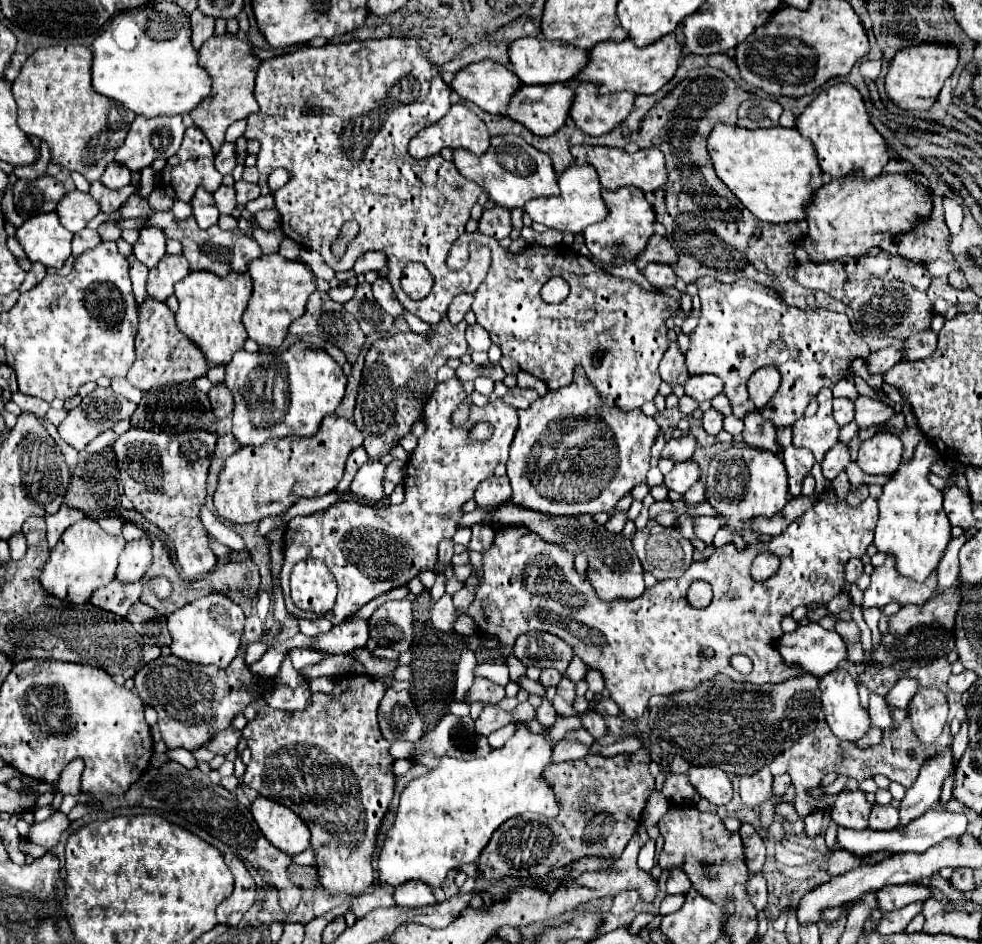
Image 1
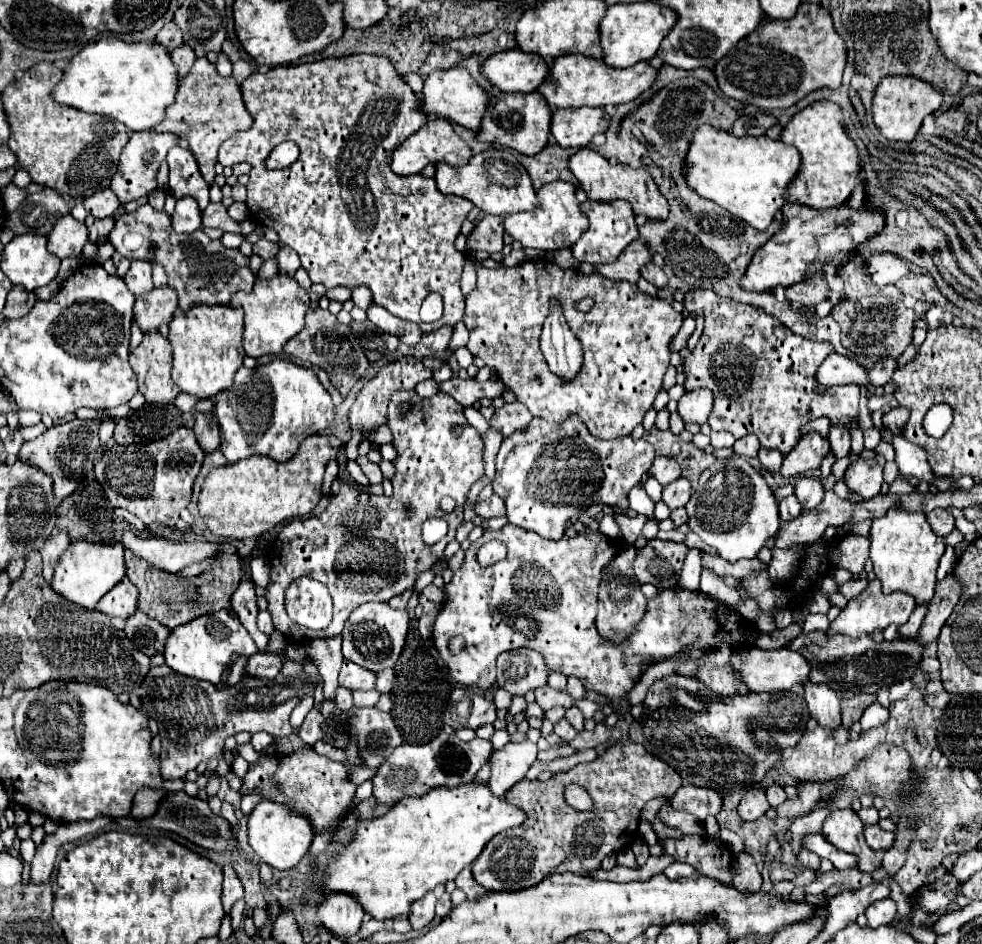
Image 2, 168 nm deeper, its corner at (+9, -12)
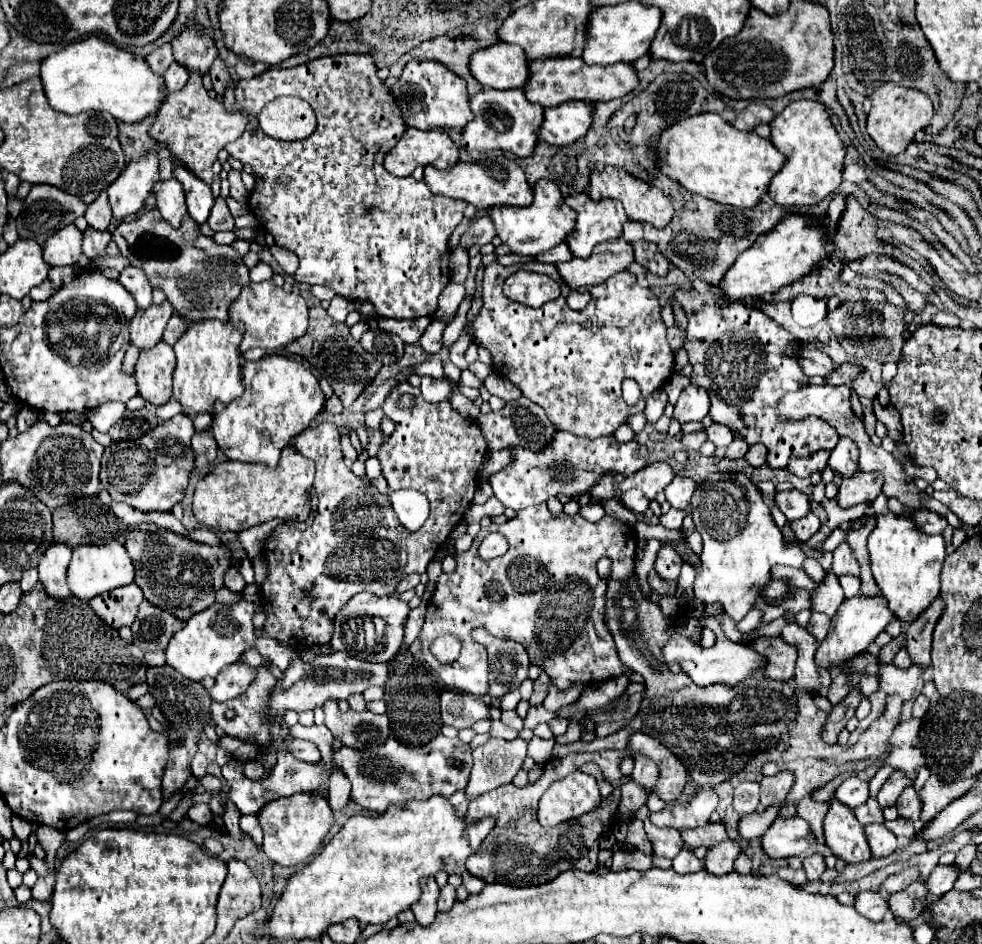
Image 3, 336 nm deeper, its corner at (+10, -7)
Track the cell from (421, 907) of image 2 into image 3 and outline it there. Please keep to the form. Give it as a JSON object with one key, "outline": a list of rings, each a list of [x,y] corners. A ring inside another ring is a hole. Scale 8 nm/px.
{"outline":[[[423,878],[421,880],[421,888],[423,888],[423,894],[419,898],[419,902],[415,902],[411,906],[413,914],[415,914],[415,920],[421,924],[421,926],[429,926],[433,920],[435,920],[435,914],[437,914],[437,898],[439,898],[439,886],[435,882],[435,878]]]}

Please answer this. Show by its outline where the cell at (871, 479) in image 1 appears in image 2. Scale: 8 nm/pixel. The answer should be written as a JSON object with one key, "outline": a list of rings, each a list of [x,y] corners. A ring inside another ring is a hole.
{"outline":[[[899,476],[894,482],[890,484],[889,489],[889,491],[894,494],[912,493],[914,490],[915,488],[901,476]]]}

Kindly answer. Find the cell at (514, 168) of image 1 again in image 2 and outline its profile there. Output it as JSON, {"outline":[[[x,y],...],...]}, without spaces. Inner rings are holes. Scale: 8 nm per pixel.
{"outline":[[[488,149],[484,153],[474,155],[466,165],[462,167],[450,167],[450,165],[436,165],[436,175],[434,175],[436,187],[444,195],[458,195],[468,201],[472,201],[478,209],[490,215],[506,215],[506,213],[516,213],[516,211],[530,211],[534,205],[538,205],[536,191],[532,187],[532,181],[518,165],[516,157],[510,151],[496,151]]]}

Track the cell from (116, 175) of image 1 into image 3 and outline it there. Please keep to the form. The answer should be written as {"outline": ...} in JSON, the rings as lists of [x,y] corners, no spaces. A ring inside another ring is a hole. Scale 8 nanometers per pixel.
{"outline":[[[101,192],[89,206],[85,212],[85,218],[89,222],[89,226],[97,228],[97,230],[107,230],[111,224],[111,212],[109,212],[109,198],[105,196],[105,192]]]}

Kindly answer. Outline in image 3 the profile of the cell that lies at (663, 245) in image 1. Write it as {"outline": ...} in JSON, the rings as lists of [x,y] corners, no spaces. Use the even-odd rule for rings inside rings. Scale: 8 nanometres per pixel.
{"outline":[[[611,240],[605,244],[599,244],[593,250],[593,256],[585,260],[569,260],[563,264],[557,264],[559,274],[569,284],[571,290],[587,288],[593,284],[601,284],[609,276],[623,272],[633,262],[633,246],[627,240]]]}

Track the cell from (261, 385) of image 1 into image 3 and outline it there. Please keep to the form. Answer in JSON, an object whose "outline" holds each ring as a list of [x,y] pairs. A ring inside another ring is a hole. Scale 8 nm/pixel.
{"outline":[[[269,354],[257,362],[243,364],[243,396],[223,404],[217,400],[213,410],[213,436],[229,460],[263,462],[275,468],[279,454],[289,446],[313,418],[325,408],[325,396],[317,378],[299,362],[281,354]]]}

